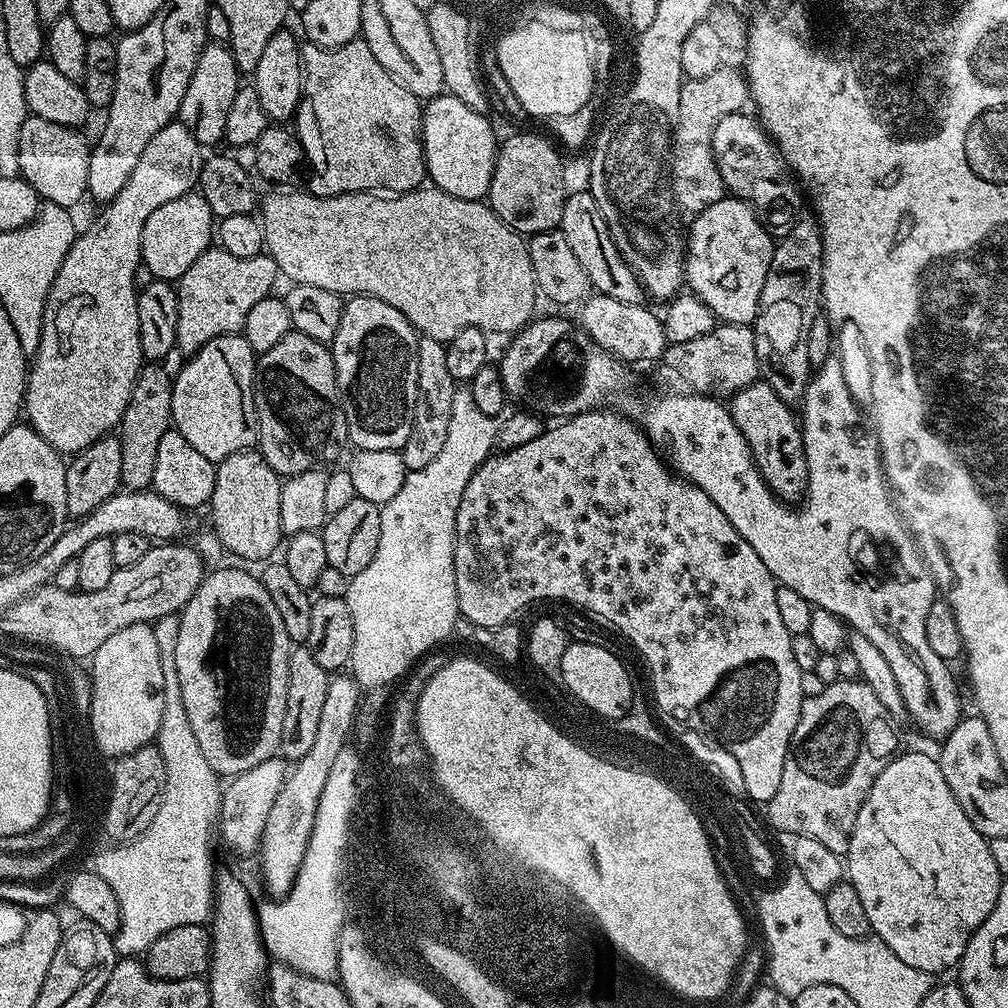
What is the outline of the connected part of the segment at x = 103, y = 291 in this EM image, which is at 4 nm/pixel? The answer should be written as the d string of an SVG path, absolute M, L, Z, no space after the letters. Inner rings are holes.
M173 122L162 126L162 130L146 142L146 150L142 150L142 158L138 158L138 166L134 166L134 174L130 174L126 186L122 186L122 190L103 207L100 217L77 235L50 286L42 318L42 338L26 372L22 412L25 417L28 415L27 423L34 431L46 438L58 453L81 452L109 435L119 425L130 402L134 382L140 377L145 363L142 342L138 338L136 301L136 267L139 269L142 264L142 226L146 226L146 218L150 218L158 206L182 198L199 185L200 171L206 159L205 153L200 151L202 145L186 125Z

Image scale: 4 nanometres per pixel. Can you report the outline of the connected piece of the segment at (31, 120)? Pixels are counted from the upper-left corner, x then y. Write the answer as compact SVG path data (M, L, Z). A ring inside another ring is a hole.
M29 115L22 122L15 167L41 201L71 209L72 204L86 196L90 174L90 144L80 134L75 128L58 126L58 122L46 122L46 118L34 115Z

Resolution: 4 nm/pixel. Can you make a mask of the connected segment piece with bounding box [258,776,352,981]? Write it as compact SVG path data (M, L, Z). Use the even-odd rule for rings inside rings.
M332 776L332 784L326 784L322 790L314 830L310 834L296 881L282 898L265 899L265 904L259 905L258 919L260 939L264 941L264 950L273 961L289 964L310 978L335 981L340 975L340 935L350 920L350 887L342 879L347 841L345 824L352 788L348 788L348 784L340 784L336 776ZM332 784L336 784L336 788L332 788Z

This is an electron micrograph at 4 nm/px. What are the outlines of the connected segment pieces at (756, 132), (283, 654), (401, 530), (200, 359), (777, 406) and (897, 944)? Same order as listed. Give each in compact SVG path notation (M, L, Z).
M743 111L731 112L717 122L712 135L712 153L720 167L725 189L739 200L748 201L757 213L762 214L763 223L773 237L779 238L790 231L801 215L802 192L771 136L751 115L744 115Z
M217 567L217 572L209 571L204 581L194 590L190 602L186 602L184 611L179 613L178 644L175 647L175 665L178 666L178 686L182 686L182 706L186 706L186 718L190 718L190 730L194 730L194 739L202 749L206 762L221 777L231 778L242 774L246 770L254 770L262 762L273 759L277 755L280 739L282 738L282 718L286 718L286 690L288 689L288 667L290 654L293 650L292 639L286 634L286 626L277 608L266 594L262 582L255 575L243 572L240 568Z
M457 386L454 390L454 402L450 406L450 427L448 427L446 442L442 446L441 452L436 455L434 462L422 466L422 470L408 472L402 482L402 490L398 490L398 494L394 494L394 498L390 498L390 502L386 502L381 507L382 534L378 538L378 550L374 550L374 562L370 562L370 566L366 566L366 570L362 570L357 576L349 579L348 595L346 597L348 609L354 618L354 650L350 661L350 675L360 685L361 689L384 688L387 684L394 683L396 679L395 684L401 678L407 677L413 665L425 654L431 653L435 649L432 648L435 644L442 643L451 634L456 620L458 621L460 607L458 606L458 594L454 586L454 534L456 533L458 502L462 502L462 490L466 490L466 482L470 482L470 478L478 470L478 466L482 466L482 462L486 462L488 457L493 455L496 448L496 439L498 438L496 424L502 424L501 420L493 420L490 414L482 414L482 410L478 410L471 387Z
M243 335L219 336L210 342L206 342L206 346L202 346L195 354L187 357L183 368L172 381L172 424L175 431L180 432L182 438L186 438L186 442L190 442L190 446L194 446L194 450L198 450L198 454L204 455L207 460L219 462L226 459L230 454L249 451L257 443L256 407L254 406L254 394L252 393L256 378L256 361L257 357L254 355L252 348L244 340Z
M757 382L738 390L730 398L732 421L742 430L742 438L746 438L748 448L752 452L752 460L760 476L767 482L768 488L785 502L796 502L808 491L807 452L804 449L804 436L801 432L801 421L792 414L793 409L766 382Z
M908 752L905 756L897 755L885 766L882 774L878 774L854 822L854 830L846 853L846 880L847 883L854 886L854 890L858 890L858 899L862 902L862 910L866 910L866 918L870 918L872 932L879 940L886 942L886 946L890 946L890 950L894 950L894 954L898 954L898 958L906 962L906 966L914 966L914 970L939 974L939 972L946 971L947 968L955 969L959 965L974 930L978 930L978 926L986 922L990 910L994 910L994 902L998 902L1002 877L998 865L994 863L994 858L990 854L988 841L987 836L974 830L974 824L970 822L970 818L962 810L962 806L954 798L950 788L946 786L946 778L942 778L940 761L935 755L927 756L924 752Z

